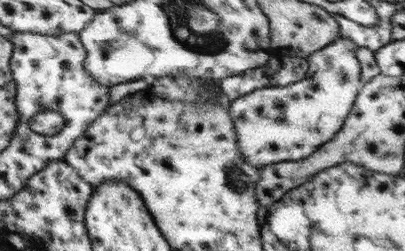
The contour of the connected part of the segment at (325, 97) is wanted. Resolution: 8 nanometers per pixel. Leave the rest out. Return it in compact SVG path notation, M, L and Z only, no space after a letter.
M339 37L307 57L308 70L299 83L257 89L253 95L243 95L228 104L238 130L238 146L249 165L261 169L269 164L305 159L333 139L359 93L361 65L355 51L357 44L351 38Z

